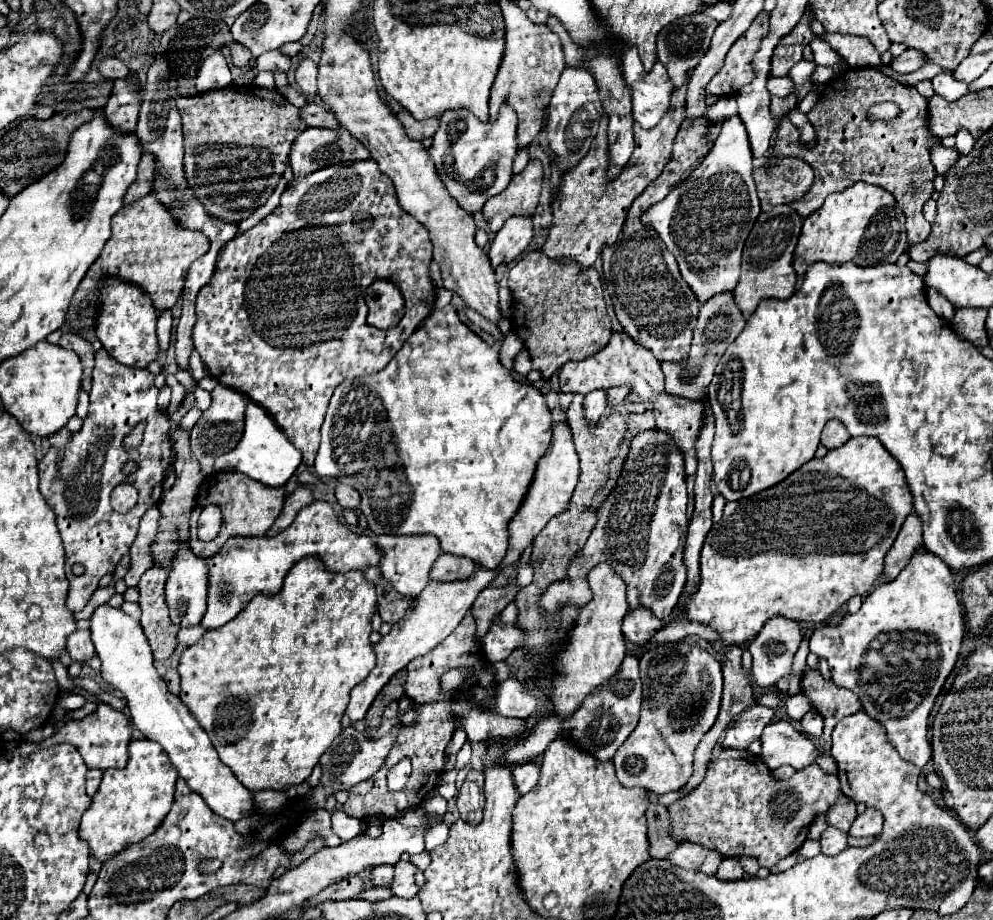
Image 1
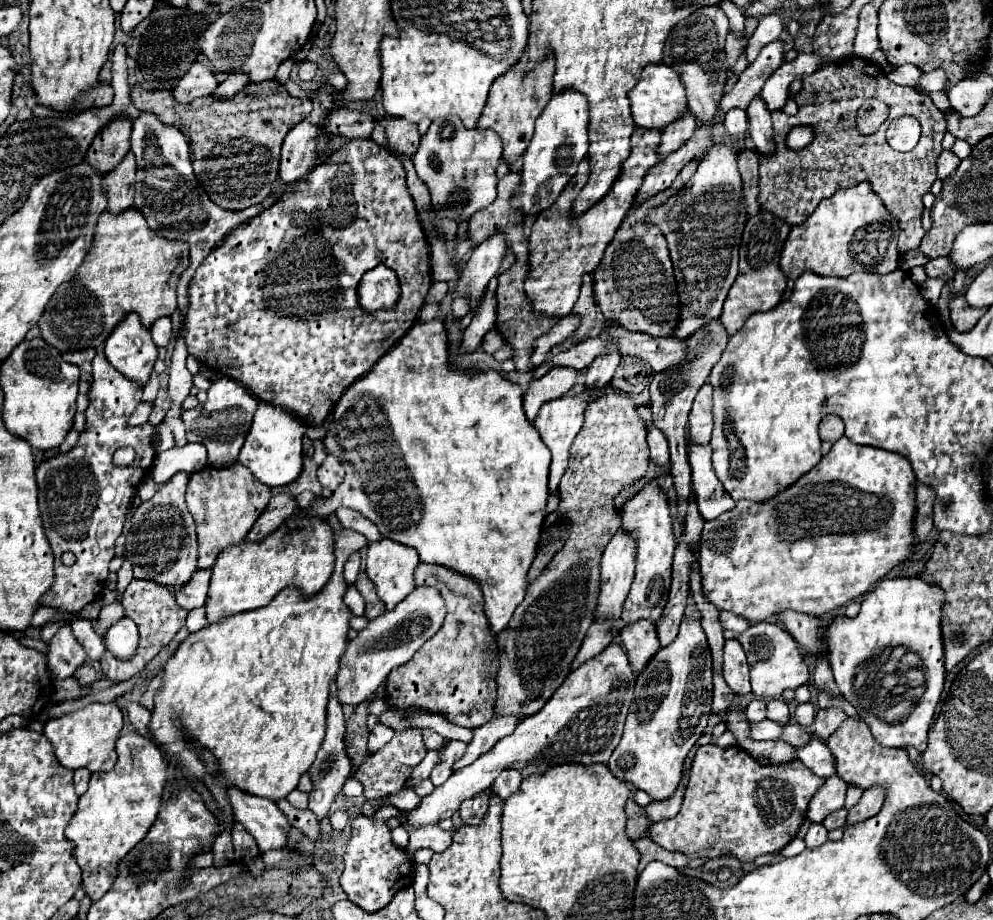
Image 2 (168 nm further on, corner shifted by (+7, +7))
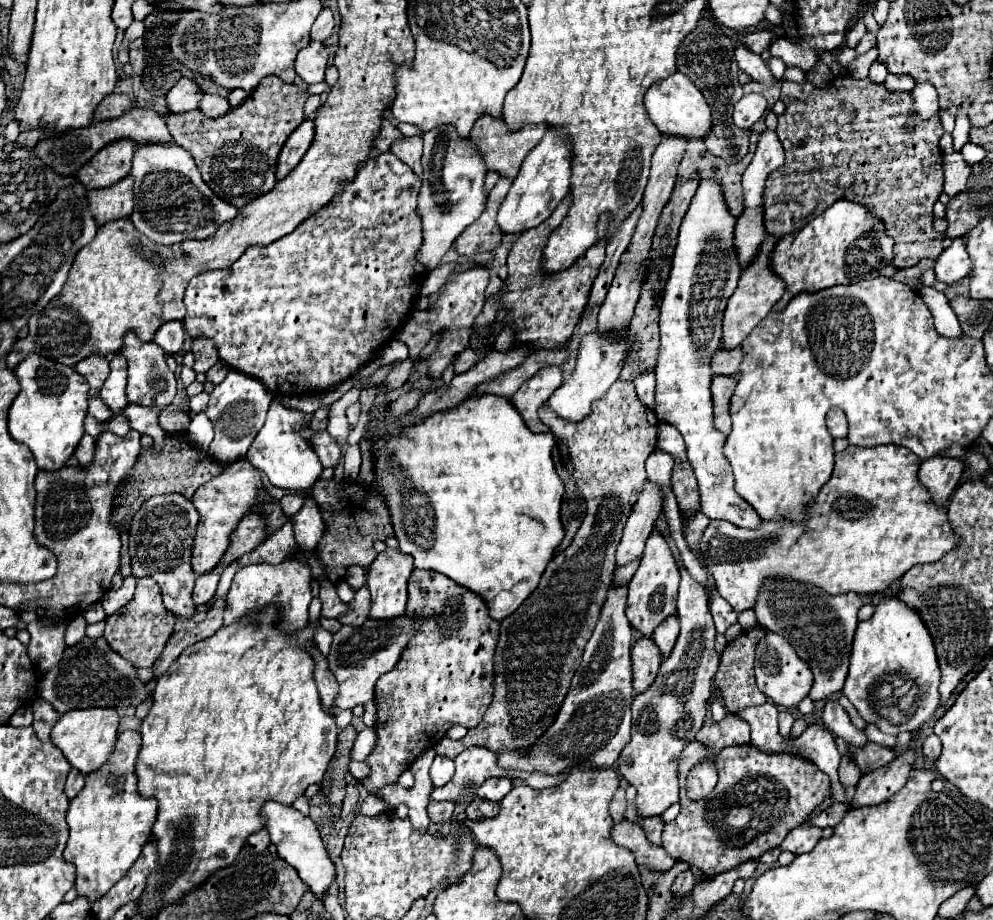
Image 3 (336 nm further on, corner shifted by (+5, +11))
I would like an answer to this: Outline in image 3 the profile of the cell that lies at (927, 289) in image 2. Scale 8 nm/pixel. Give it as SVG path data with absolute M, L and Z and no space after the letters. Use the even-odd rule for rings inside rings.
M955 238L949 244L949 248L945 248L941 252L941 256L937 258L935 276L937 276L939 282L955 284L957 280L969 276L971 268L973 268L973 262L971 262L971 258L967 254L965 240L963 238Z

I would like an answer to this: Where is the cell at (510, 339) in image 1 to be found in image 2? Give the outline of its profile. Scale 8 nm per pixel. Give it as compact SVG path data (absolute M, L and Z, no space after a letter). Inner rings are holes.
M491 330L491 332L485 336L481 348L483 348L483 352L487 352L487 354L495 354L503 344L505 344L503 336L499 336L497 330Z

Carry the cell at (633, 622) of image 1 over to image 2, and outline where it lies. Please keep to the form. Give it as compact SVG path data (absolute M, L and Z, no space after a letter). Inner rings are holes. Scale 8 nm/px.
M639 620L635 624L629 624L619 634L621 644L629 656L631 670L639 676L639 672L645 668L647 660L655 656L655 652L661 648L655 632L655 624L649 620Z

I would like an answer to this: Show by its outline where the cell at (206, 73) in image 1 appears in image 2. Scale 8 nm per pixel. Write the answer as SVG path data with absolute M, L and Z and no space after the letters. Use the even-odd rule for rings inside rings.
M195 62L189 72L179 80L179 84L173 88L173 98L179 104L189 104L199 96L209 96L217 88L215 74L205 68L203 64Z

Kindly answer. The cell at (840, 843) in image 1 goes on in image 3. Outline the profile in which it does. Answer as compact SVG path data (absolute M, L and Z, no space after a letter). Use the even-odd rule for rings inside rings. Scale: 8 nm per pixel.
M797 826L793 832L789 832L787 840L781 844L781 850L791 850L793 854L809 852L819 840L821 840L821 828L817 826Z

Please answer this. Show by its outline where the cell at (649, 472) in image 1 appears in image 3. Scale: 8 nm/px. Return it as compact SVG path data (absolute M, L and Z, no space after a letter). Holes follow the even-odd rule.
M659 530L651 532L651 538L647 538L645 554L639 562L639 568L635 576L629 582L629 594L627 594L627 618L635 630L641 634L651 636L653 630L671 614L675 614L675 602L677 602L677 588L679 588L679 568L673 558L673 552L669 550L669 544L665 536Z

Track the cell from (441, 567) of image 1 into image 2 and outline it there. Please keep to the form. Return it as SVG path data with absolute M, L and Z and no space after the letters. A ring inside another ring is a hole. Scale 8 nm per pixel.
M419 564L415 570L415 586L439 588L441 596L449 602L449 610L439 632L431 636L407 664L391 670L391 676L387 676L385 702L401 716L421 710L441 714L457 726L479 728L495 716L495 676L499 668L497 642L483 612L481 588L475 580L437 564Z

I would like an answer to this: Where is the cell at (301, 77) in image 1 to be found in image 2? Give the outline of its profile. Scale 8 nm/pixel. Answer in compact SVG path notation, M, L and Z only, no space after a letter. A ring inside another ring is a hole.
M301 60L299 62L299 78L309 82L315 78L315 72L317 72L317 64L315 62L309 62L309 60Z

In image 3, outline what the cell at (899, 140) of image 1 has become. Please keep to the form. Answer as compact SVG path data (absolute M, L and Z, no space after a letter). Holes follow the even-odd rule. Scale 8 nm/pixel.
M849 74L845 76L837 76L833 78L825 88L817 88L813 86L811 82L789 82L785 80L783 82L783 88L781 88L781 100L785 102L785 112L777 116L779 124L777 124L777 136L785 148L785 164L781 168L777 168L775 172L769 174L767 178L767 184L765 184L765 192L763 192L763 222L765 222L765 228L773 234L777 234L779 238L789 234L789 232L797 232L797 228L803 228L813 216L819 216L825 208L829 208L835 200L839 198L847 198L847 200L857 200L861 204L865 204L869 208L869 212L873 210L875 216L879 216L883 222L885 222L885 232L889 232L889 236L895 240L895 264L897 268L909 268L909 266L915 266L919 260L923 258L937 258L941 252L943 252L943 246L945 246L945 236L935 232L933 230L933 204L937 202L939 194L943 192L943 154L941 154L941 148L939 148L939 138L945 134L943 126L941 126L941 120L939 120L939 114L931 116L929 120L919 120L919 116L915 118L915 132L913 136L905 136L901 134L901 126L905 124L907 120L907 114L913 106L913 94L911 92L891 92L887 90L885 84L875 84L871 82L869 78L863 78L863 80L857 80ZM845 172L851 172L851 176L855 178L855 182L851 184L851 188L841 188L839 186L839 176L845 174Z

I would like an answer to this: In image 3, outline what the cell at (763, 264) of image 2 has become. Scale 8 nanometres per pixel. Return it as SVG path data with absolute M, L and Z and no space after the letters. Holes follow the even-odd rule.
M767 234L765 242L759 246L751 264L741 272L739 286L733 292L733 296L729 298L725 316L723 316L723 346L725 348L737 348L743 342L743 338L769 314L769 310L775 306L775 302L785 292L785 282L771 268L771 256L773 256L777 242L779 242L779 238L775 234Z

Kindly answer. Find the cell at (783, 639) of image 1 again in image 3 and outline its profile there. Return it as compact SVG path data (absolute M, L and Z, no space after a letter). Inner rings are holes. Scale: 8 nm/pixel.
M765 628L765 636L757 642L755 648L755 678L759 690L765 696L769 696L769 700L785 708L795 708L809 694L809 688L813 684L813 674L809 666L795 654L793 646L783 636L767 628Z

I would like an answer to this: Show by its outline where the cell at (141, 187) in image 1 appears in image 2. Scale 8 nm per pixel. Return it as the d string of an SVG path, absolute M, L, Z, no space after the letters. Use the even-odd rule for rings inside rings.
M129 152L125 160L103 178L103 188L107 188L107 210L111 214L125 212L133 206L135 192L135 156Z

